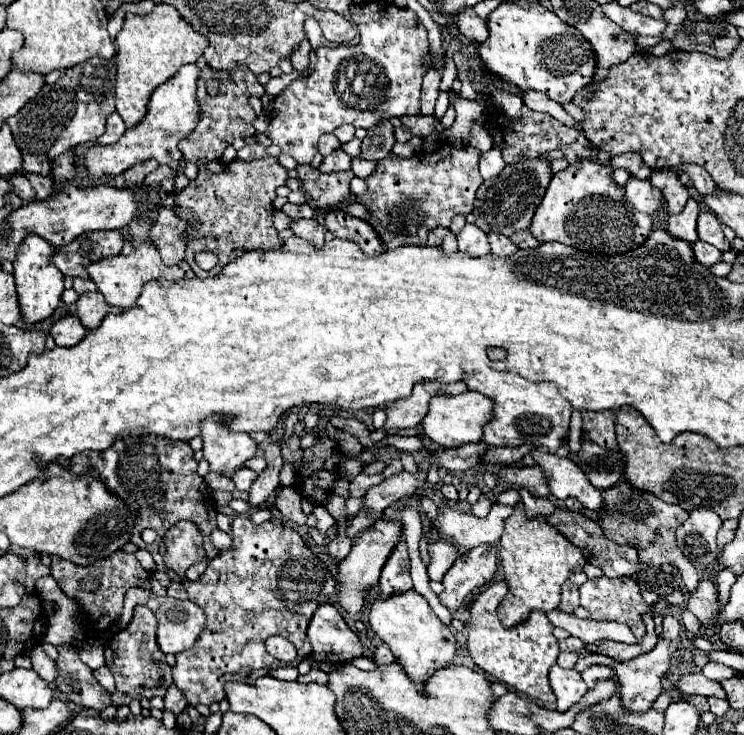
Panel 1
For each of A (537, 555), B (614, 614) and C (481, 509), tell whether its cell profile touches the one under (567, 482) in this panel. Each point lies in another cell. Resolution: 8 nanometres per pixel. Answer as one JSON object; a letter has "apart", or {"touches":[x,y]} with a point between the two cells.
{"A":"apart","B":"apart","C":"apart"}

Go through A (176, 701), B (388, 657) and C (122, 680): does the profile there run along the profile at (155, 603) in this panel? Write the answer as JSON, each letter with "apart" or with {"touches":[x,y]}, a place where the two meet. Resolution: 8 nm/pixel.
{"A":"apart","B":"apart","C":{"touches":[156,625]}}

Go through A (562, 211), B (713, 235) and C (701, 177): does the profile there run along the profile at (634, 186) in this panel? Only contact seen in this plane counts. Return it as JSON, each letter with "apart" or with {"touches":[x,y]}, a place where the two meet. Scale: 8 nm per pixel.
{"A":{"touches":[633,205]},"B":"apart","C":"apart"}

